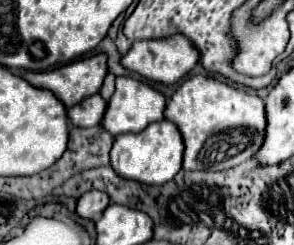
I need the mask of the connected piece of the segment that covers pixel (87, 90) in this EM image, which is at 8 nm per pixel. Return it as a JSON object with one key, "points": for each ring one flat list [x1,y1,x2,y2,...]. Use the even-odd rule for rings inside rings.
{"points":[[96,54,46,72,22,72,20,76,42,90,50,90,66,108,98,92,106,76,106,56]]}

